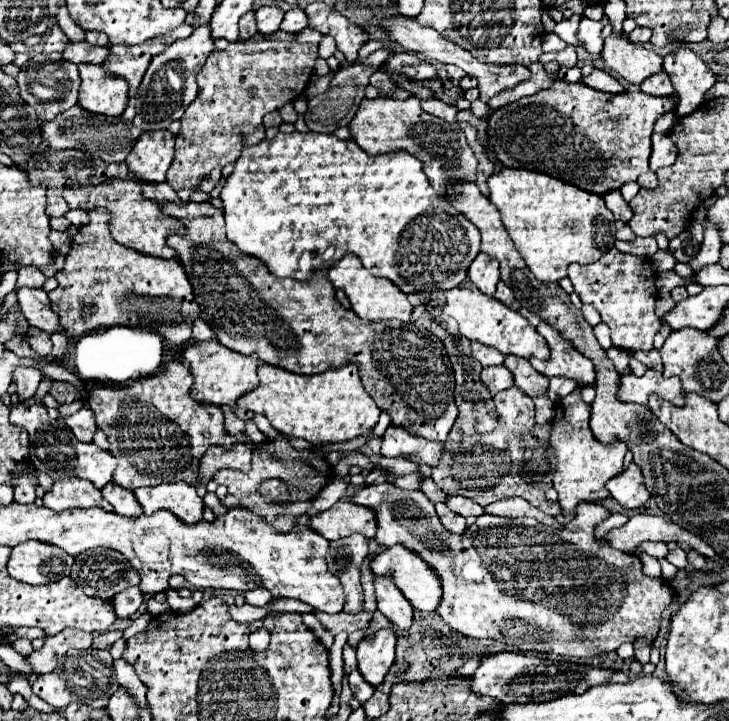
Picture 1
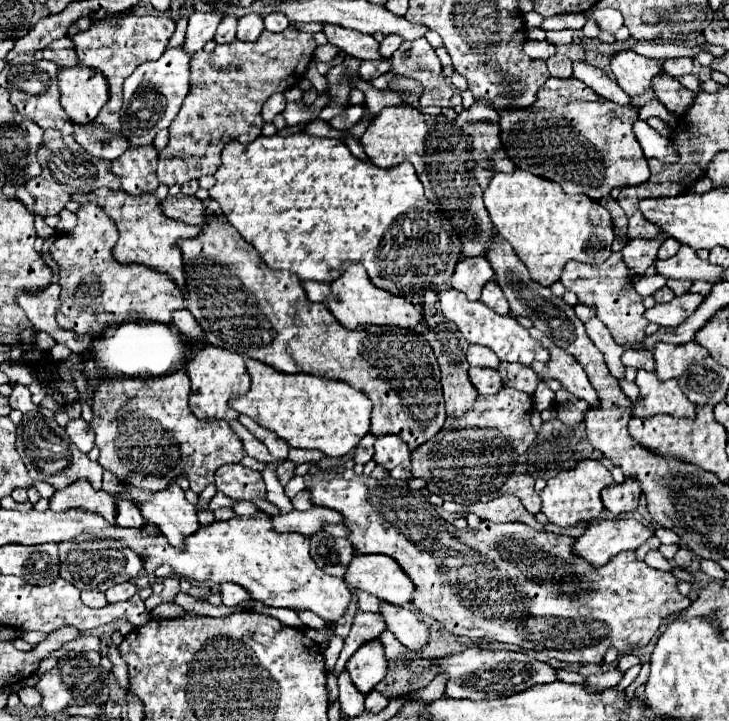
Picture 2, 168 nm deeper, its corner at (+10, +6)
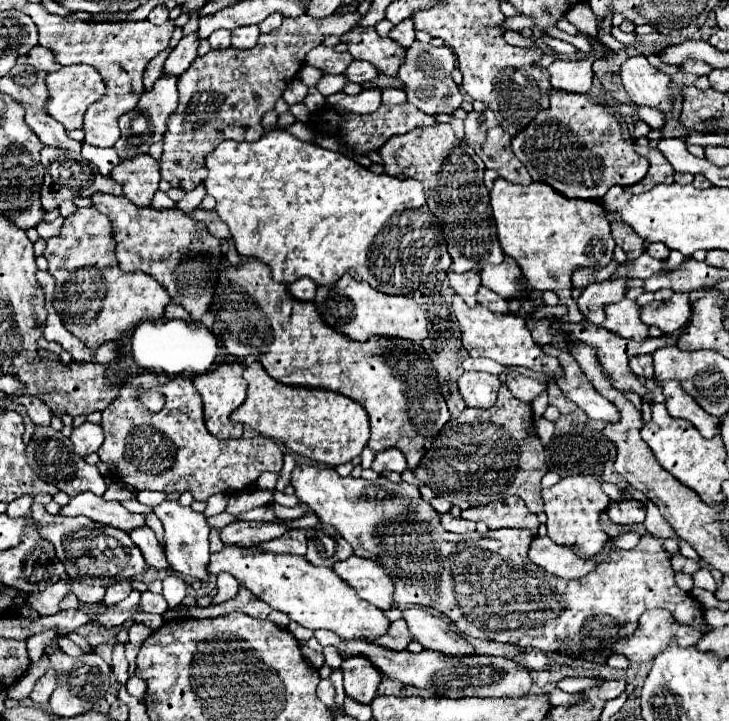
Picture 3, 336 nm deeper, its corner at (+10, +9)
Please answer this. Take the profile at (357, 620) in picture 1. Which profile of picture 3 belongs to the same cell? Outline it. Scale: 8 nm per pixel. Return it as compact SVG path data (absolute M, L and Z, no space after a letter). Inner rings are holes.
M396 620L396 622L390 624L388 632L384 636L378 636L374 642L380 644L380 646L386 646L386 648L392 648L392 650L404 650L410 640L412 638L408 636L404 620Z

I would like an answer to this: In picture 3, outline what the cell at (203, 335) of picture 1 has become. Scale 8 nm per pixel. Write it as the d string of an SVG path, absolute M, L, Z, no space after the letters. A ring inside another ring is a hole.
M170 302L168 306L166 306L166 314L164 314L168 320L192 320L192 316L182 308L182 306L178 306L178 304L174 304L174 302Z

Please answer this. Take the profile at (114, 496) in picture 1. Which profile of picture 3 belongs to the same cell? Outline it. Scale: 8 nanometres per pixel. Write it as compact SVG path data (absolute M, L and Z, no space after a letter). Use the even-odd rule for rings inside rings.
M148 526L136 528L136 530L130 532L130 538L132 538L132 540L136 542L136 546L142 550L148 566L152 566L152 568L156 568L156 570L162 570L162 568L168 570L168 568L170 568L170 564L168 564L168 560L166 560L166 556L164 556L164 550L162 550L162 546L158 544L152 528L148 528Z

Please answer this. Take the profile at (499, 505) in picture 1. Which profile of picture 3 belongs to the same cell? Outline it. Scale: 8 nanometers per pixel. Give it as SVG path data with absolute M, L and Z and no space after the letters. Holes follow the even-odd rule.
M510 496L506 500L490 502L486 506L474 506L462 510L462 518L466 520L482 520L490 530L494 528L528 528L532 532L538 530L538 516L532 514L524 500L518 496Z

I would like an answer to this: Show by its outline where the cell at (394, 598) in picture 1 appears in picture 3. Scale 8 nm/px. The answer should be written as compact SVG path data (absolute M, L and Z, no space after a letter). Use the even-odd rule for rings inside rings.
M406 608L402 610L402 620L408 624L408 632L414 642L422 644L424 648L444 652L448 656L466 656L474 654L472 646L454 630L450 630L444 618L432 616L424 608Z

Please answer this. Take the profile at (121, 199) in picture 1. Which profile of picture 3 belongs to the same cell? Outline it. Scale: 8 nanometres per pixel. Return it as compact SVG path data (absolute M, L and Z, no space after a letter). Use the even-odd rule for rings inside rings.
M96 192L90 196L92 206L104 212L114 228L116 258L122 272L146 272L156 278L172 296L176 304L186 308L186 312L198 322L208 310L212 300L212 286L216 280L218 258L222 256L220 240L214 238L208 228L178 208L154 210L150 206L136 206L124 196Z

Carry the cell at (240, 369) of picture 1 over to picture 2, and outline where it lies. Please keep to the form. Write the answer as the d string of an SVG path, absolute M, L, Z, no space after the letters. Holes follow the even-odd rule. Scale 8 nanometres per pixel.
M206 345L204 349L196 349L194 357L186 363L186 373L192 381L192 395L190 395L190 409L202 421L236 421L238 413L230 409L228 401L234 395L246 395L250 387L250 375L246 371L246 361L238 353L230 353L226 349Z

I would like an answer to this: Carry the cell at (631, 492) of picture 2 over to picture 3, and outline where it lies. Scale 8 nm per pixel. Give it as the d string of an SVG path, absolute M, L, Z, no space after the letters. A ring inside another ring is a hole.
M624 498L618 502L610 502L610 506L606 508L606 514L616 524L638 524L638 522L644 522L646 506L642 500Z

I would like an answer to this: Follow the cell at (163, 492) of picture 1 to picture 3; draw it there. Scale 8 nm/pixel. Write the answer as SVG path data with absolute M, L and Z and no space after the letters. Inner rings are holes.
M164 500L154 508L154 514L160 518L164 524L164 552L170 562L170 566L186 576L194 576L198 580L208 580L206 564L210 558L208 550L208 534L210 526L206 522L206 516L200 512L194 512L190 506L182 506L178 500Z

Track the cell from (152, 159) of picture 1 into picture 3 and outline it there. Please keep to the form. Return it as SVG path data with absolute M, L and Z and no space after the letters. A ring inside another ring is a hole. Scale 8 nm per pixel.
M150 154L122 160L110 174L124 188L124 196L136 206L148 206L160 182L160 164Z

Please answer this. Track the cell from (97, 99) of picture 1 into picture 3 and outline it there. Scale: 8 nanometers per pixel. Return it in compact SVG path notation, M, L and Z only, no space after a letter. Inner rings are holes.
M64 66L60 68L58 72L52 72L46 80L48 84L48 108L46 112L58 120L66 130L76 130L76 128L82 128L82 120L84 120L84 114L88 110L90 104L94 104L96 100L100 100L106 92L106 86L104 86L104 80L102 76L94 70L94 68L88 68L88 66Z

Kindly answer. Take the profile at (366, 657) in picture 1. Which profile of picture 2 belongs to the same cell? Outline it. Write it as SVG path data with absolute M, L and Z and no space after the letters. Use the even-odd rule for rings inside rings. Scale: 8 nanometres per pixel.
M368 641L364 643L346 663L346 671L350 673L350 679L354 687L368 695L386 675L386 657L384 657L384 645L380 641Z

